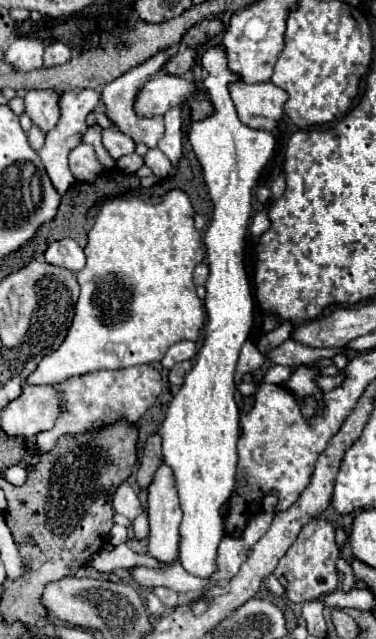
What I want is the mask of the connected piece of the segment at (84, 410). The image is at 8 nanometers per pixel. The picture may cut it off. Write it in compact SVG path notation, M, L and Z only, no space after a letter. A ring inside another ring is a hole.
M149 364L123 370L99 370L69 378L67 382L57 384L57 390L61 392L63 414L57 418L53 430L35 436L35 444L41 452L51 452L61 434L79 434L91 426L103 426L123 418L127 418L127 422L137 422L161 394L161 374Z

